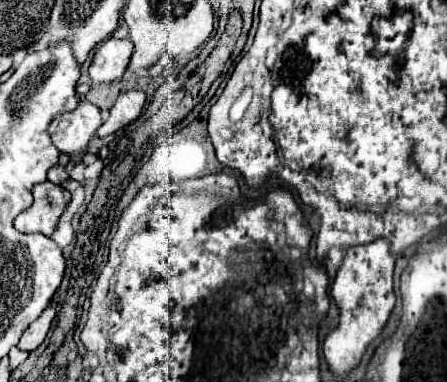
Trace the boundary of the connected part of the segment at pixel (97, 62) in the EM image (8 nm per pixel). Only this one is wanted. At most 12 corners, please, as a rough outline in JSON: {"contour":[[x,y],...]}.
{"contour":[[104,40],[96,48],[92,82],[118,80],[132,54],[130,40]]}

